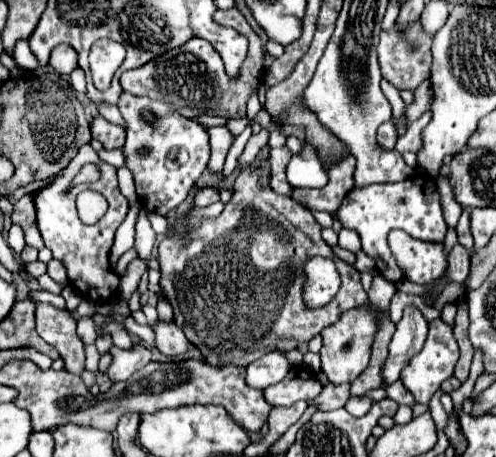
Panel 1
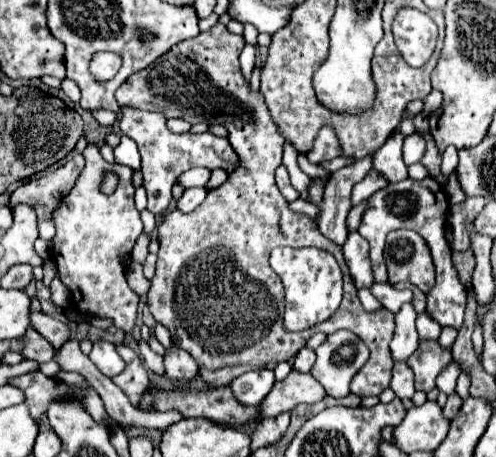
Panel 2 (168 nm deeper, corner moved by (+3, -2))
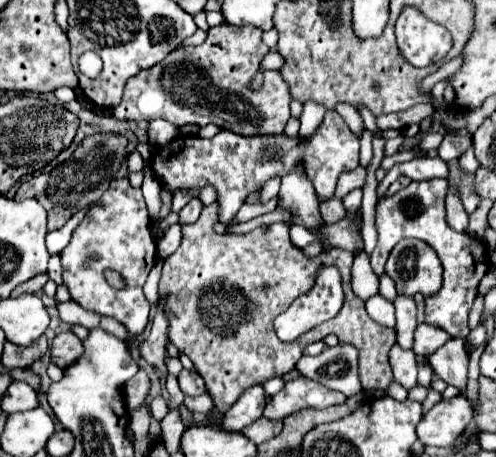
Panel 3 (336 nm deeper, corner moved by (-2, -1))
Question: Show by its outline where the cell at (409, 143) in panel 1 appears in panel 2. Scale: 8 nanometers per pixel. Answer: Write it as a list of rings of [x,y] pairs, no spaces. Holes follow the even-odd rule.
[[[422,133],[422,137],[426,137],[426,155],[422,157],[422,163],[430,169],[430,175],[432,175],[438,183],[446,185],[448,177],[446,177],[446,175],[442,175],[442,171],[440,171],[442,157],[440,157],[438,147],[434,145],[434,139],[432,139],[432,135],[430,135],[430,133]]]

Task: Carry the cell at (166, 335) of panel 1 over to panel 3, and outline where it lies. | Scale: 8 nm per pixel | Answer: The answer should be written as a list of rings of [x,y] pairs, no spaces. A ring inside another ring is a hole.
[[[181,370],[181,374],[177,376],[179,380],[179,386],[183,390],[183,394],[187,396],[199,396],[199,394],[205,394],[205,382],[203,378],[195,372],[195,370]]]

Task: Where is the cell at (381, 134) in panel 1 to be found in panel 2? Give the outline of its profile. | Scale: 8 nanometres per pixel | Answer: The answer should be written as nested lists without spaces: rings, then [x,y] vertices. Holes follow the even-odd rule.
[[[372,153],[364,159],[358,159],[354,165],[344,167],[332,173],[330,181],[326,183],[322,203],[318,205],[318,219],[316,225],[324,237],[334,241],[336,245],[344,245],[348,237],[346,217],[350,211],[350,191],[354,183],[362,181],[364,175],[372,169]]]

